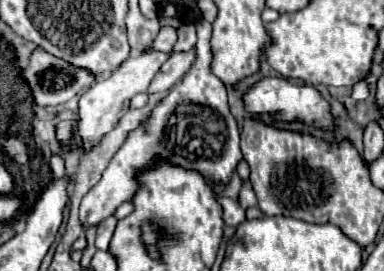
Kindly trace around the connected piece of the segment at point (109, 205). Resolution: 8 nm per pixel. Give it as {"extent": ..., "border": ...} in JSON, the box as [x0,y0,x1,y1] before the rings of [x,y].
{"extent":[80,20,242,228],"border":[[[200,20],[196,24],[196,30],[198,30],[198,44],[196,44],[198,58],[190,68],[190,72],[152,110],[150,120],[144,126],[130,132],[124,146],[114,154],[110,166],[104,170],[102,180],[82,198],[80,222],[84,228],[98,226],[102,220],[112,216],[122,202],[130,200],[138,188],[136,174],[142,168],[152,166],[154,158],[162,158],[160,154],[174,154],[168,158],[172,164],[198,170],[200,174],[208,176],[214,186],[226,184],[230,176],[236,172],[236,166],[242,160],[240,134],[238,134],[238,124],[228,110],[226,88],[220,82],[220,78],[216,78],[210,72],[212,24]]]}

